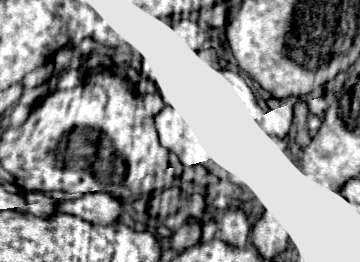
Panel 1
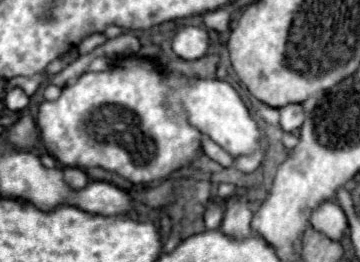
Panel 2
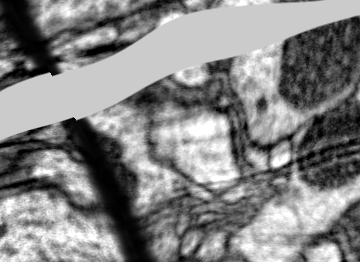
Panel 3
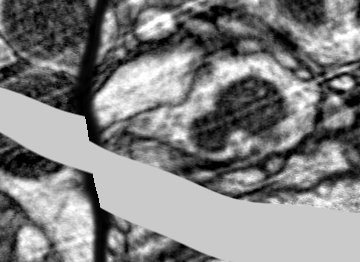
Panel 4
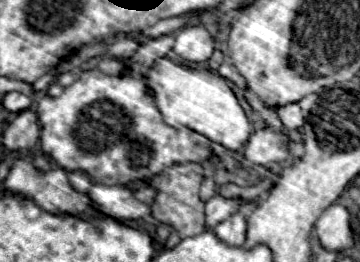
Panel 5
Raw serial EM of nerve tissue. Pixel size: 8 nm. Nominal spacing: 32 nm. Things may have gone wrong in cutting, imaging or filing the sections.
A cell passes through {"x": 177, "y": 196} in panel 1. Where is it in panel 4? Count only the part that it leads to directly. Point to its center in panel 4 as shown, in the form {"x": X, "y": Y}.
{"x": 199, "y": 174}

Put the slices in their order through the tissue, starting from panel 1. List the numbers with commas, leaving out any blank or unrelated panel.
1, 2, 3, 4, 5

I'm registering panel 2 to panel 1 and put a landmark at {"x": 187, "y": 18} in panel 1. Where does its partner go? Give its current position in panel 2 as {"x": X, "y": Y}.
{"x": 190, "y": 23}

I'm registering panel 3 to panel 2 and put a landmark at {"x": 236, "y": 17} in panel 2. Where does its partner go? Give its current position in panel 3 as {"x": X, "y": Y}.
{"x": 215, "y": 0}

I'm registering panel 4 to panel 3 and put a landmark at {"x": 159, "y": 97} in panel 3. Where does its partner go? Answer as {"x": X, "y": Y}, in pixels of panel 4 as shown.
{"x": 186, "y": 47}

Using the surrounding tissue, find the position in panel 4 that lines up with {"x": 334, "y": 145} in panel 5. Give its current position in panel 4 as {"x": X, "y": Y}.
{"x": 35, "y": 170}

